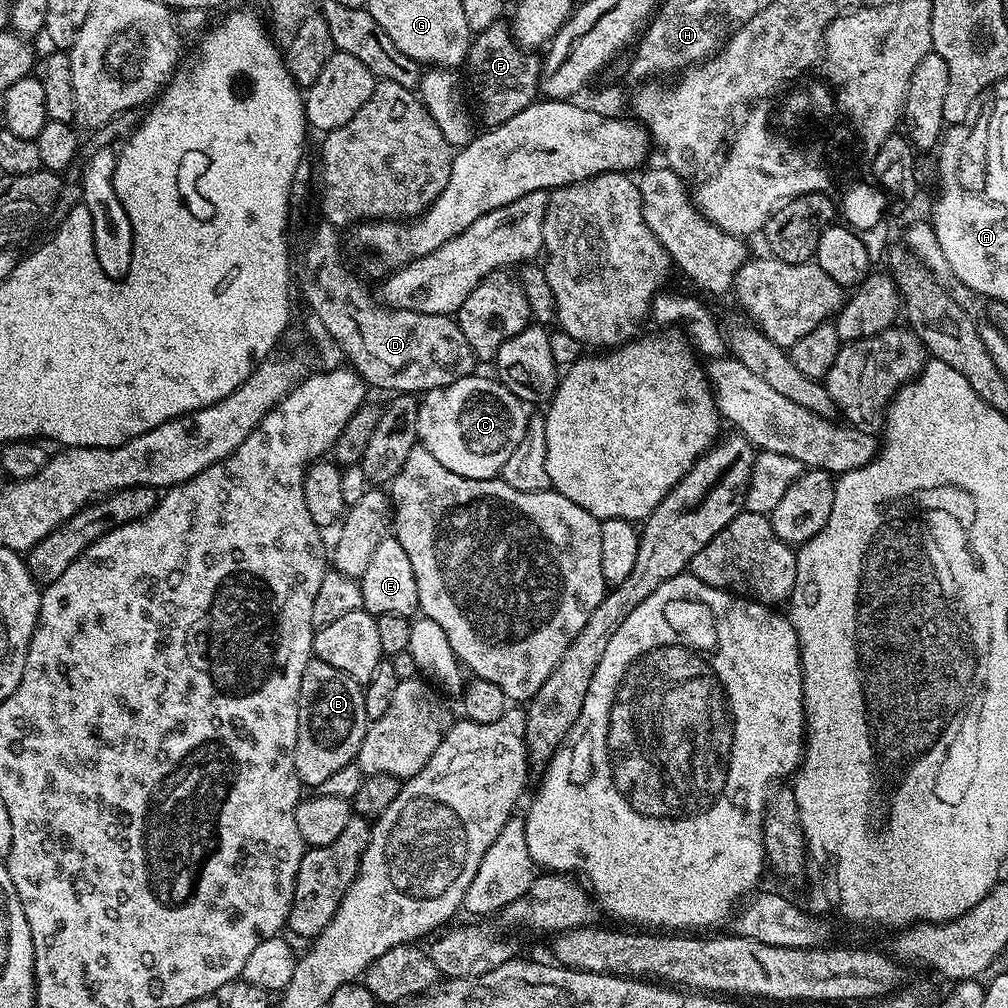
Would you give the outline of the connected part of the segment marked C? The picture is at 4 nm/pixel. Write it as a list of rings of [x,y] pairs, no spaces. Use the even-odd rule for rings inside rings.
[[[473,374],[452,382],[450,386],[436,387],[425,393],[419,401],[417,434],[421,447],[430,450],[434,458],[452,473],[466,478],[479,480],[495,479],[502,471],[508,458],[513,454],[518,443],[522,442],[530,419],[526,414],[524,402],[510,393],[495,377],[486,378]]]

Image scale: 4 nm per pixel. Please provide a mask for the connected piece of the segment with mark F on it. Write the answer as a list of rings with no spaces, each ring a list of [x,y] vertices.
[[[507,23],[495,24],[473,35],[472,43],[468,46],[467,68],[468,80],[472,83],[470,96],[474,101],[475,111],[478,116],[480,111],[488,128],[510,122],[514,114],[526,110],[526,106],[530,106],[537,99],[540,91],[541,57],[521,48]]]

